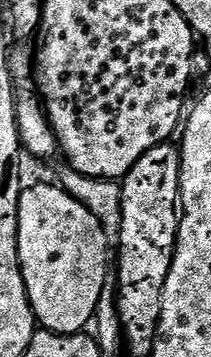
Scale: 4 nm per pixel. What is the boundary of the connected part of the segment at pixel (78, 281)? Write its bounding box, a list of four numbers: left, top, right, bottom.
[18,183,110,335]

